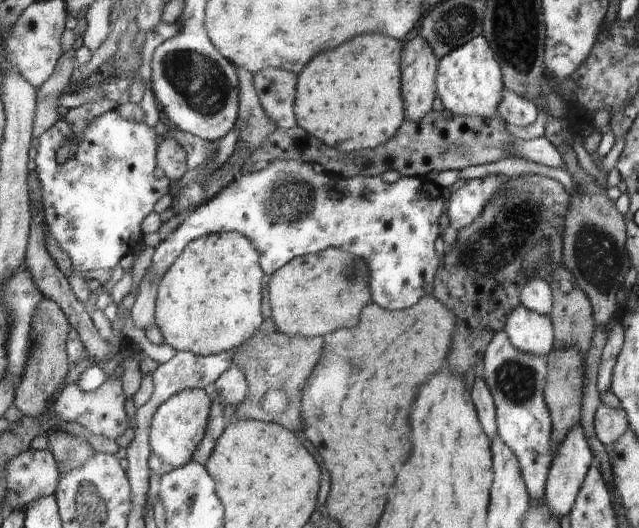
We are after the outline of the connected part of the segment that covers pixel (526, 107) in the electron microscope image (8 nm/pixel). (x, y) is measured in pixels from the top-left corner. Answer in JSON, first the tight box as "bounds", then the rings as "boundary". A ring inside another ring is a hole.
{"bounds":[497,88,538,127],"boundary":[[[508,88],[502,90],[502,99],[498,103],[497,113],[507,124],[526,127],[538,117],[536,104],[528,98],[522,98]]]}

